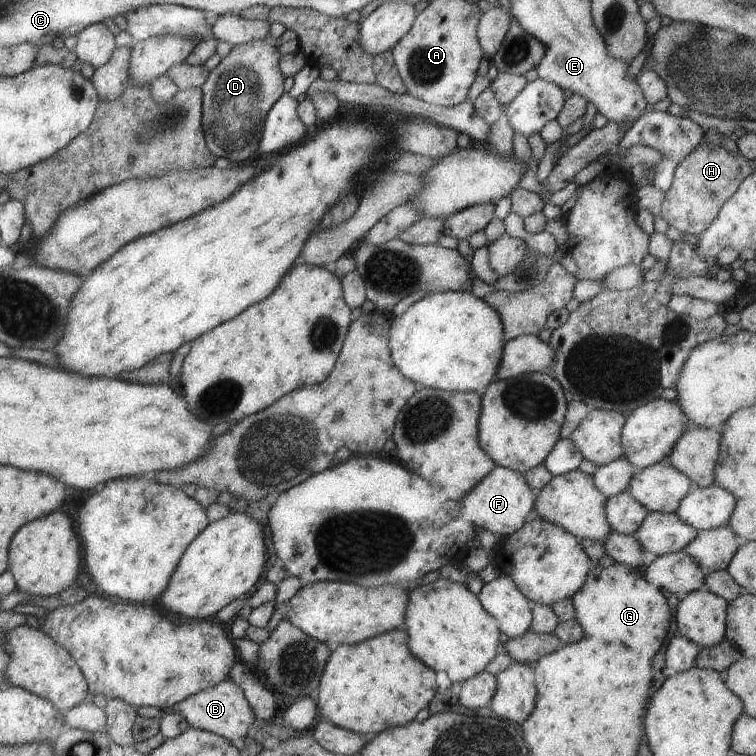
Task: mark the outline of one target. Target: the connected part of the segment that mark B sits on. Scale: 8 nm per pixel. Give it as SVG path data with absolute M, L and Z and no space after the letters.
M228 679L177 702L171 711L184 716L190 727L216 733L230 742L249 735L250 727L256 718L252 707L246 700L244 691Z

